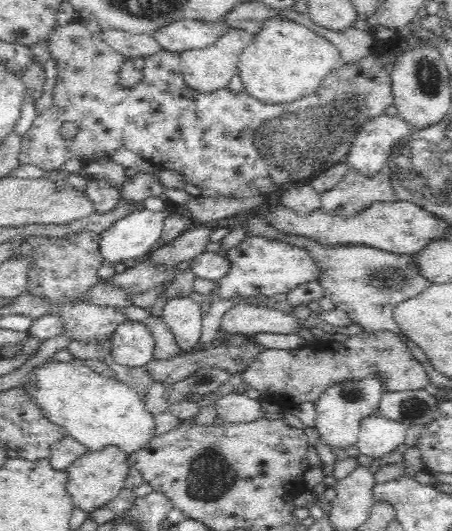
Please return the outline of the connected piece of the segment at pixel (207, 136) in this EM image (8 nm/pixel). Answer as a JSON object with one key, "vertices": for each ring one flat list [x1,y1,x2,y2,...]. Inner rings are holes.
{"vertices":[[72,21,62,26,56,25,48,40,48,45,51,58,55,60,58,69,55,87,53,88,53,107,39,112,28,132,21,136,20,156,18,158,20,159,20,164,33,164,49,173,58,172,64,169,64,163,67,160,77,158,82,161,83,156,86,155,108,156,108,154,112,155,116,149,125,146,128,150,140,155,146,162,150,162,155,169,174,170,174,172,182,174,186,183,194,184,194,186,200,188,201,196,213,196,214,198,218,198,218,196,227,196,230,198,231,196,231,198,235,198,236,200,242,200,242,198,250,198,250,196,256,195,266,197,272,194,272,192,280,190,288,182,298,183,299,181,309,181,313,175,320,174,322,171,338,164,338,162,345,162,348,152,350,152,352,140,356,132,362,128,362,124,366,124,366,120,370,120,374,116,384,115,386,108,393,105,394,93,392,93,392,77,390,77,390,74,392,74,394,62,404,54,404,51,394,52,389,43,382,44,376,42,373,52,368,56,355,63,345,63,340,68,330,72,328,76,325,76,320,86,316,89,316,92,310,93,308,96,303,96,301,99,294,100,294,102,264,104,244,90,241,93,235,94,228,88,220,88,214,90,214,92,198,92,190,88,183,79,183,72,180,68,180,53,163,49,153,55,132,57,134,66,142,72,143,78,139,83,136,83,130,88,122,87,118,74,120,74,120,68,122,68,126,56,114,51,107,42,104,42,101,38,101,33,97,34,88,30,85,22],[64,122,74,122,76,124,78,133,73,138,64,138,60,133,60,128,62,128]]}

